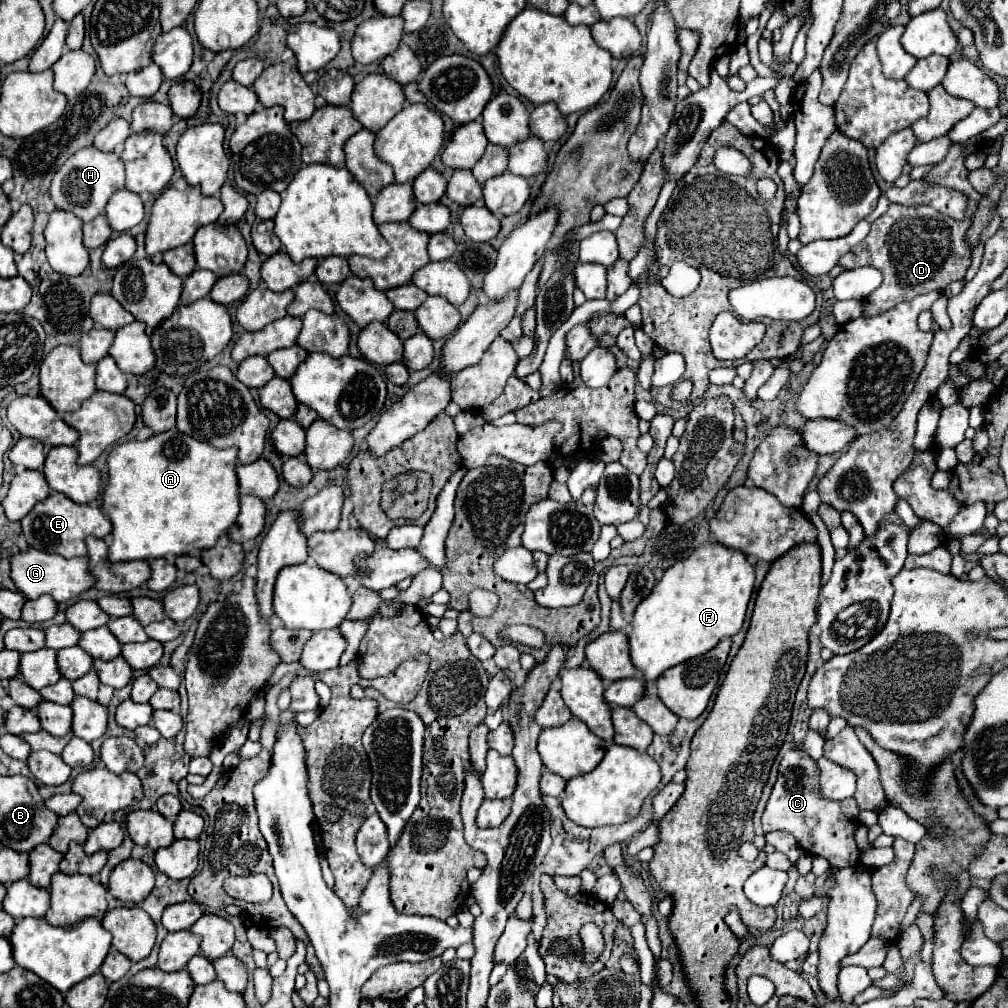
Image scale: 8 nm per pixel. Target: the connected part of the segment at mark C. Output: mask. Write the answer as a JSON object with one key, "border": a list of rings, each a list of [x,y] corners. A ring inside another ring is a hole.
{"border":[[[790,750],[778,768],[778,780],[762,816],[764,832],[786,830],[790,832],[802,850],[812,856],[826,858],[834,868],[854,866],[858,862],[858,846],[854,842],[854,828],[858,826],[858,806],[854,798],[842,802],[824,800],[818,794],[818,766],[802,750]]]}

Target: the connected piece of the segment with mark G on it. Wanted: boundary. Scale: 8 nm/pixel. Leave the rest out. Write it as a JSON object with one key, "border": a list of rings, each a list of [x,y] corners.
{"border":[[[28,548],[26,552],[18,552],[16,556],[12,556],[10,578],[14,580],[16,588],[30,600],[36,600],[42,594],[50,594],[56,602],[68,602],[72,598],[78,598],[82,592],[86,592],[94,584],[94,578],[88,574],[86,564],[88,564],[86,556],[66,560],[56,554],[46,554],[36,548]]]}

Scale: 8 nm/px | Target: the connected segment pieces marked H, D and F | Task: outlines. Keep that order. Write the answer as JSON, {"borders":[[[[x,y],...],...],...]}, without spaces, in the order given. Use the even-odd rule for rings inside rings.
{"borders":[[[[88,146],[68,158],[66,164],[56,172],[50,186],[50,196],[56,208],[74,212],[82,222],[90,222],[98,214],[104,214],[108,198],[120,188],[124,188],[124,162],[120,160],[120,156]]],[[[890,204],[888,210],[872,224],[868,236],[844,254],[838,262],[844,268],[872,266],[884,276],[882,284],[862,302],[862,316],[876,316],[900,302],[908,302],[920,294],[928,294],[936,288],[946,288],[954,280],[962,280],[970,266],[970,248],[966,244],[966,232],[972,222],[912,222],[912,220],[938,220],[938,212],[932,206],[900,206]]],[[[702,544],[688,558],[670,566],[656,588],[640,602],[636,614],[632,618],[632,634],[628,636],[630,644],[630,660],[642,672],[646,682],[654,682],[668,668],[696,658],[708,650],[712,650],[720,640],[738,634],[744,624],[748,600],[754,588],[754,566],[746,560],[746,556],[738,550],[726,548],[722,544]]]]}

